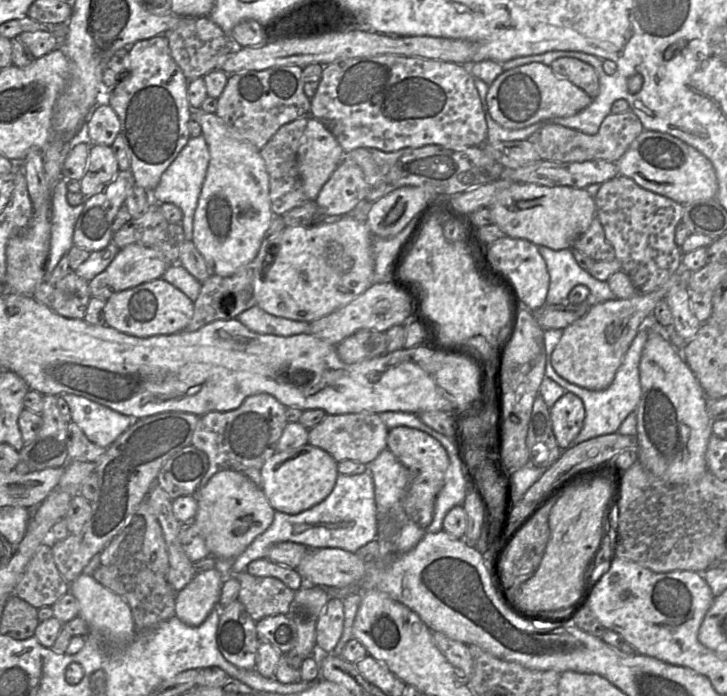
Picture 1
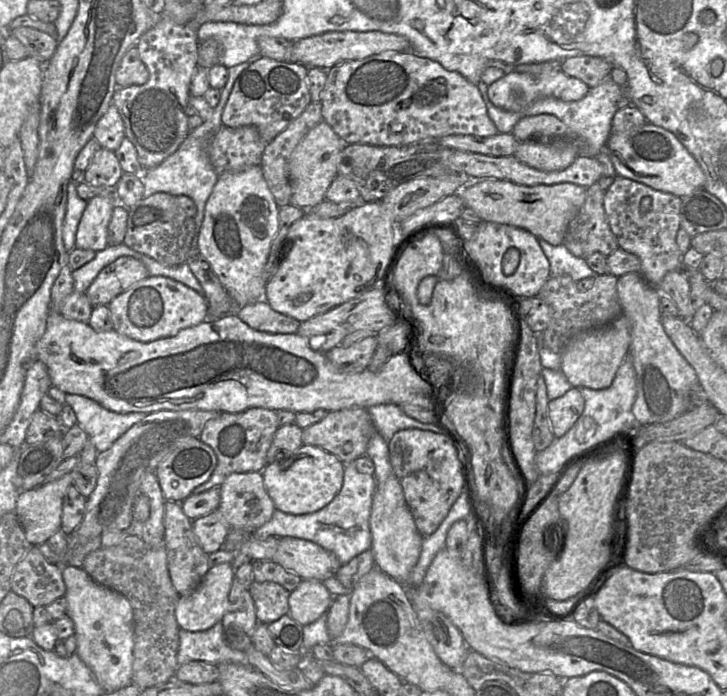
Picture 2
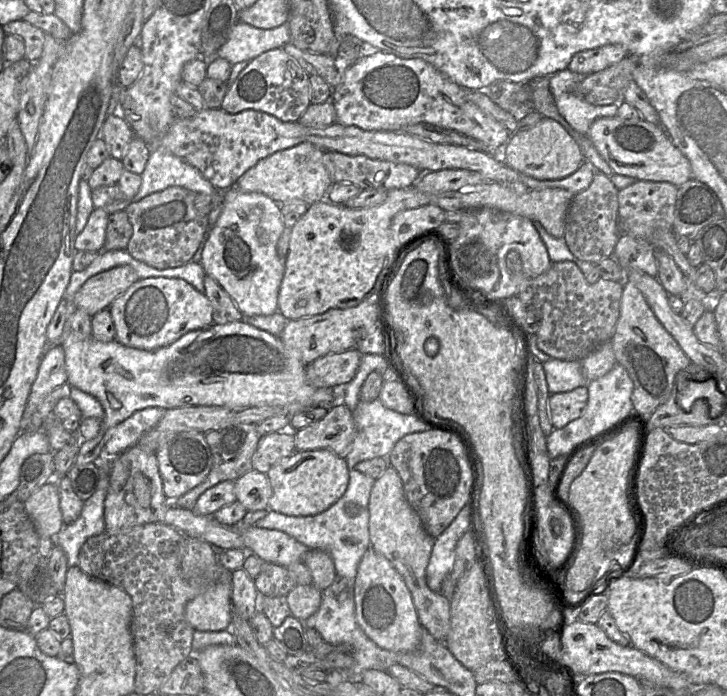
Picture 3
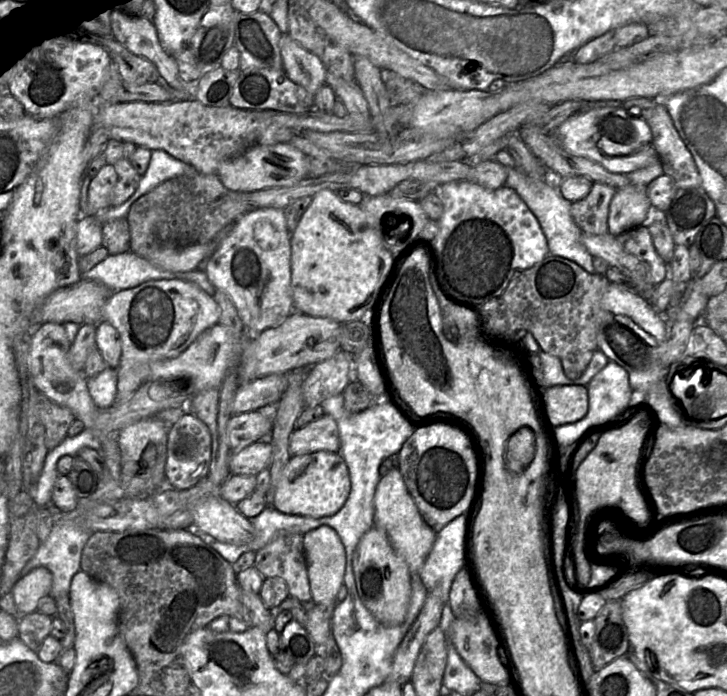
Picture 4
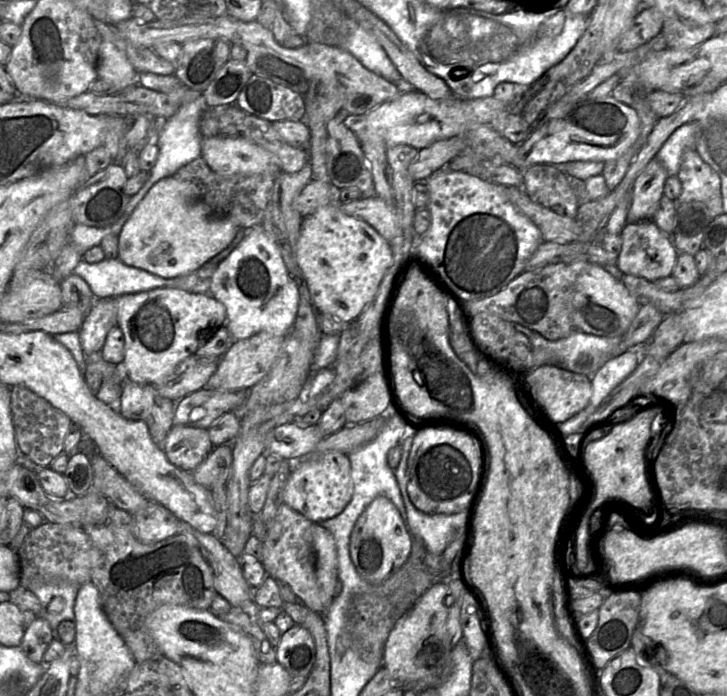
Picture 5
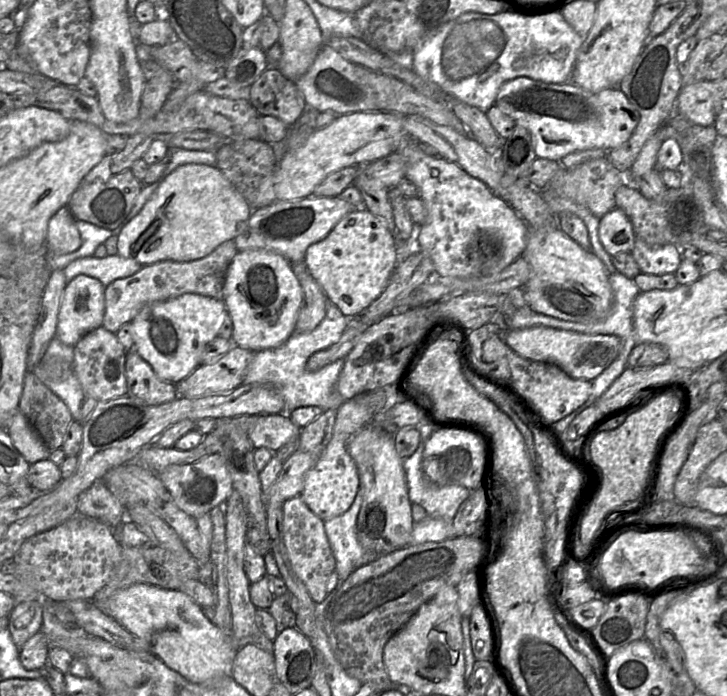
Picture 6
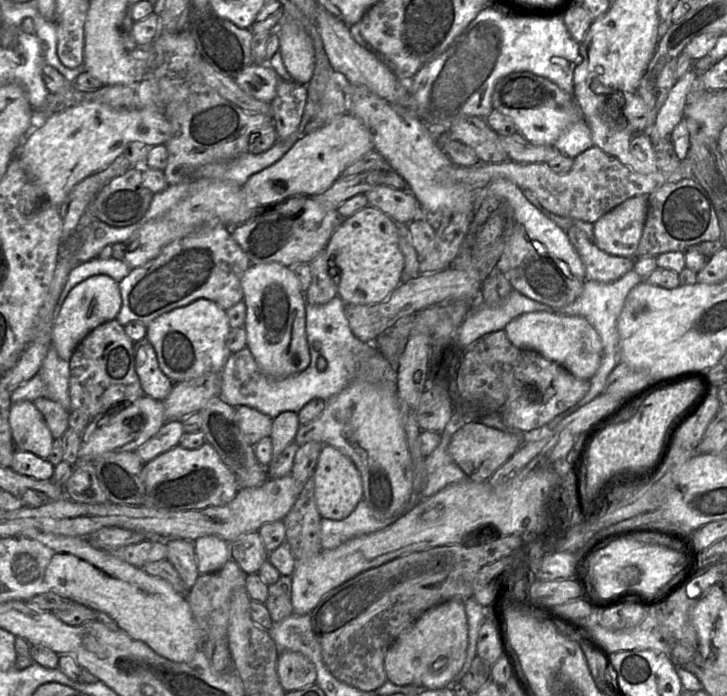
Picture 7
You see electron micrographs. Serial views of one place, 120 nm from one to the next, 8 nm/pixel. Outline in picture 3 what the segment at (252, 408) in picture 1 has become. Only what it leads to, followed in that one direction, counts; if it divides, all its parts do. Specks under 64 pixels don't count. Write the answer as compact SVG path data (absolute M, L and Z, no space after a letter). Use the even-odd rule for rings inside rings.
M238 423L220 430L211 430L205 434L205 440L212 454L212 468L202 483L169 505L193 511L198 498L209 488L223 482L235 481L246 472L252 470L252 458L257 445L262 438L258 432L257 423Z

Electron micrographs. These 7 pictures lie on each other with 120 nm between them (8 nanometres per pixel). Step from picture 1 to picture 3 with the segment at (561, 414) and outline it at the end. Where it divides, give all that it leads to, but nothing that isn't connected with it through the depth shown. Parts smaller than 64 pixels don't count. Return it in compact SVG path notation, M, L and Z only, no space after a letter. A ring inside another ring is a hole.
M587 386L550 394L549 414L554 429L563 428L571 421L579 418L585 411L587 401Z

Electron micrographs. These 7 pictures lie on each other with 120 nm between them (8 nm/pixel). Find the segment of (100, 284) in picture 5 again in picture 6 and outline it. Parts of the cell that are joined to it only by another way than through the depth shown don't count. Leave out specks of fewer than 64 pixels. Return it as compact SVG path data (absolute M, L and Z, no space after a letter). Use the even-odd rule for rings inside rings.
M106 255L103 258L90 256L71 262L64 269L64 273L67 284L79 275L86 275L107 287L115 280L132 276L142 267L136 261L118 255Z

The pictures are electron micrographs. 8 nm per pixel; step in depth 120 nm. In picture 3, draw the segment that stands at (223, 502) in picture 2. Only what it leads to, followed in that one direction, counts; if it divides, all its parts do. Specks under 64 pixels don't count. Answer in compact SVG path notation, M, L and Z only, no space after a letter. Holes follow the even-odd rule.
M250 470L234 481L236 501L248 512L269 510L271 486L266 473Z

